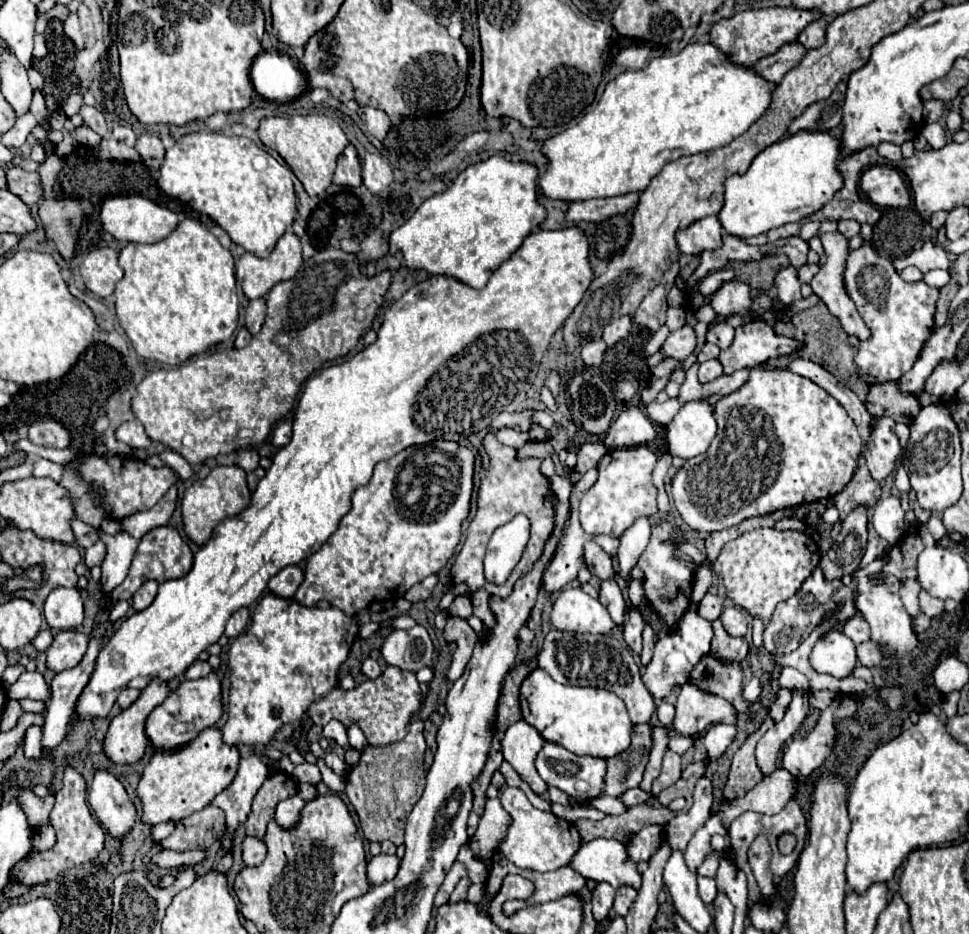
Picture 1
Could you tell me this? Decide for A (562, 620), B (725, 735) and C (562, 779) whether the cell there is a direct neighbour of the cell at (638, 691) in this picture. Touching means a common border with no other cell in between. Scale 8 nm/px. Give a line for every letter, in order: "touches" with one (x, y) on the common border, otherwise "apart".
A: touches (582, 632)
B: apart
C: apart

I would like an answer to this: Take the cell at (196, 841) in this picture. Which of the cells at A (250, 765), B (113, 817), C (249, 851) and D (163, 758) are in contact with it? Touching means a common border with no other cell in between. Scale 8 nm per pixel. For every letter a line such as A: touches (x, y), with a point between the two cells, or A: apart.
A: touches (224, 815)
B: apart
C: apart
D: touches (195, 811)

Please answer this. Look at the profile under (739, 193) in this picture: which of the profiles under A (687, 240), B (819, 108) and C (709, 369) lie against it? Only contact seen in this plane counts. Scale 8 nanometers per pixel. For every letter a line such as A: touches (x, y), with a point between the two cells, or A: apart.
A: touches (720, 223)
B: touches (812, 130)
C: apart

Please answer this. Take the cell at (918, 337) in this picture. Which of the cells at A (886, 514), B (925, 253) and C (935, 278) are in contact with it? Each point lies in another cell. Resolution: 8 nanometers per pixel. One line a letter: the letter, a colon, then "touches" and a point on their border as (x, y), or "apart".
A: apart
B: touches (895, 267)
C: touches (929, 285)

